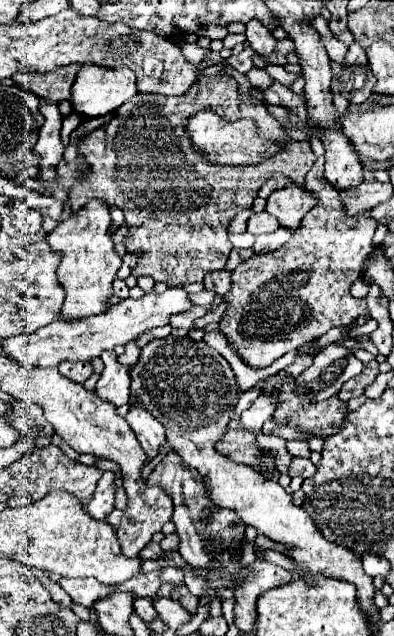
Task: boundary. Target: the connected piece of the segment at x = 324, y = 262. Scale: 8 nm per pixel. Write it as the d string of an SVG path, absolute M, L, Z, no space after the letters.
M324 157L316 159L312 169L306 173L304 185L318 197L318 205L308 211L306 219L302 219L300 229L284 247L264 255L252 255L250 259L240 263L232 271L232 285L224 297L228 307L220 319L220 331L228 337L234 351L250 367L256 369L268 367L284 353L304 347L308 339L314 341L333 327L350 325L358 315L368 315L366 299L354 299L350 295L350 285L362 277L364 259L372 251L372 237L378 225L372 217L372 209L362 211L354 217L346 215L340 193L324 179Z

